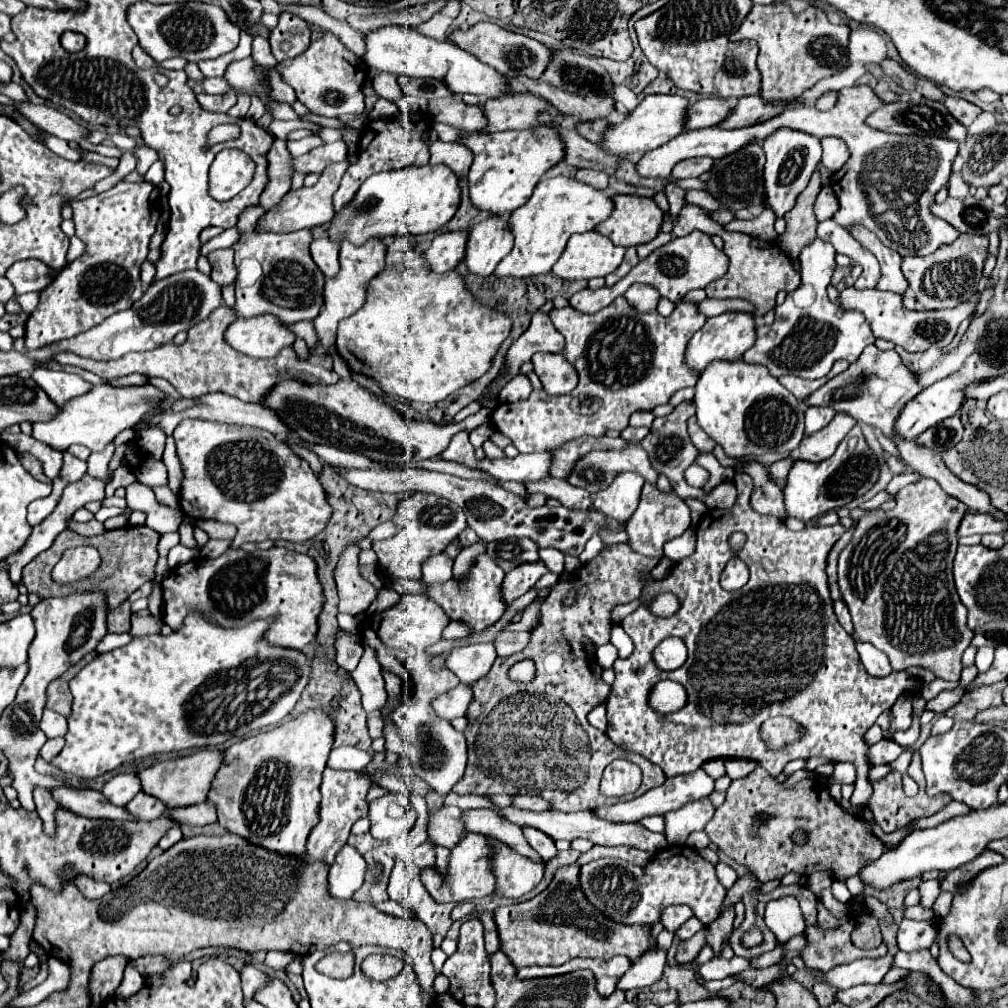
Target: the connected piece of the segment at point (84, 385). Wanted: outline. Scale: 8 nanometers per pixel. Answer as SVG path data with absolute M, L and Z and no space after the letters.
M37 368L33 370L31 378L43 388L43 392L49 396L49 400L53 400L57 406L63 406L67 400L87 394L91 390L91 384L87 380L83 380L77 374L69 374L69 372L55 372L55 370L45 370L45 368Z

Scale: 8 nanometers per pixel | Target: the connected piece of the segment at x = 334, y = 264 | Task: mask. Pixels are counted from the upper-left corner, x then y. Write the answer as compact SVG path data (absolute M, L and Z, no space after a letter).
M329 236L315 238L311 242L311 258L321 268L325 278L333 278L339 270L339 244Z

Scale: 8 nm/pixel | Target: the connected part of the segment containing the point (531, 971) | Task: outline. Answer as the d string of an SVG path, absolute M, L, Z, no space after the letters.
M625 956L619 958L611 958L611 960L596 960L595 958L571 958L571 962L559 964L559 966L533 966L533 968L521 968L517 972L519 978L547 978L547 976L557 976L567 974L567 972L575 972L579 968L591 970L595 976L595 984L597 984L597 992L601 992L601 996L609 996L615 990L617 980L629 970L631 962Z

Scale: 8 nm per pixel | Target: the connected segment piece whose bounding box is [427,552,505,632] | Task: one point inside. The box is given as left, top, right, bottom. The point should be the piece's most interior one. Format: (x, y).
(482, 585)

